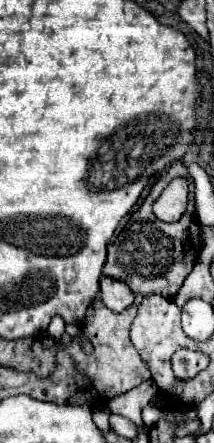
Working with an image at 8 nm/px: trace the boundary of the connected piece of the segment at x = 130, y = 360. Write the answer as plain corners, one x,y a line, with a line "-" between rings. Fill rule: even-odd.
136,296
136,302
128,310
124,310
122,314
114,314
112,310
108,310
104,306
104,302
100,298
96,298
88,306
88,314
82,322
82,334
90,340
92,352
84,352
76,338
72,338
70,344
60,344
60,350
66,350
74,358
76,368
80,372
84,372
88,378
92,378
94,388
108,400
118,394
126,394
128,390
132,390
152,378
148,364
140,358
134,344
130,342
130,324
134,322
134,318
138,314
138,304
140,304
140,296

